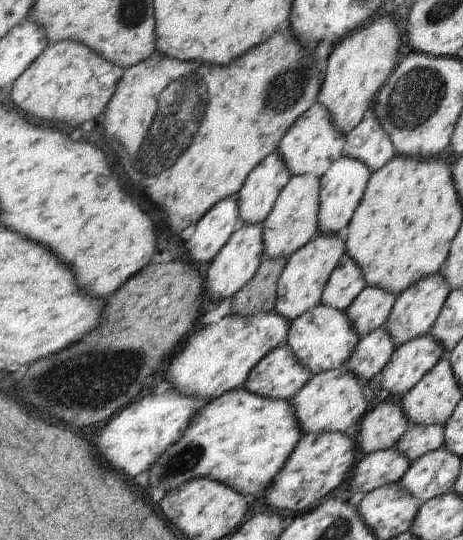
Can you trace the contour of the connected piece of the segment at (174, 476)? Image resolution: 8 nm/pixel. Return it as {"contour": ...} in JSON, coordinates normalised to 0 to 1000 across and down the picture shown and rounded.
{"contour":[[[523,717],[501,720],[436,748],[387,817],[371,820],[365,831],[346,839],[335,857],[320,869],[320,900],[346,904],[361,913],[402,891],[449,883],[501,902],[514,915],[570,919],[572,907],[585,900],[587,887],[633,839],[652,804],[637,776],[635,757],[622,743],[570,737]]]}

